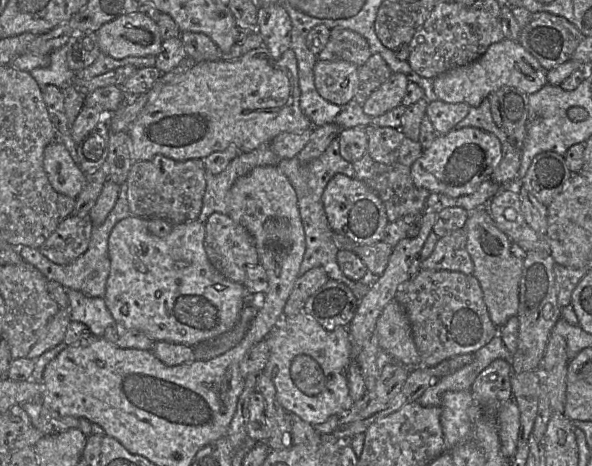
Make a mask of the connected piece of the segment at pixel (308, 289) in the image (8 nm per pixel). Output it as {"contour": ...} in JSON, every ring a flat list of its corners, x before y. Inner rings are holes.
{"contour":[[315,267,299,276,293,286,283,310,284,317,303,313,308,298,328,282,329,277,323,267]]}

